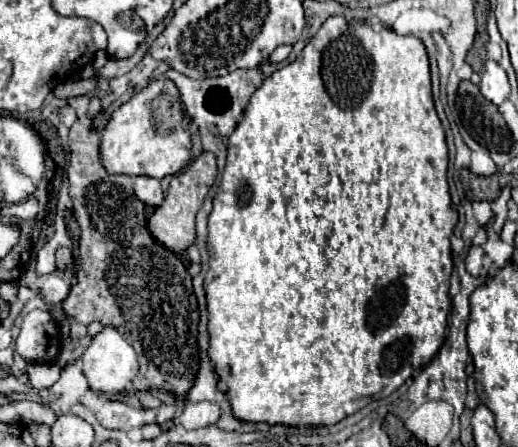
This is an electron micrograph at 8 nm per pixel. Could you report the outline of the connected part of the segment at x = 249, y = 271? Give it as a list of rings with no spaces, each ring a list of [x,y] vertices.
[[[332,16],[292,64],[268,76],[250,96],[244,118],[228,138],[228,162],[208,216],[206,246],[210,268],[204,278],[210,336],[208,358],[214,364],[220,384],[226,386],[226,398],[232,404],[234,418],[290,428],[334,426],[370,400],[390,396],[438,356],[452,308],[448,294],[454,268],[450,234],[458,222],[458,212],[448,194],[446,166],[448,148],[432,102],[428,56],[424,44],[414,36],[398,36],[388,28],[374,32],[364,22]]]

